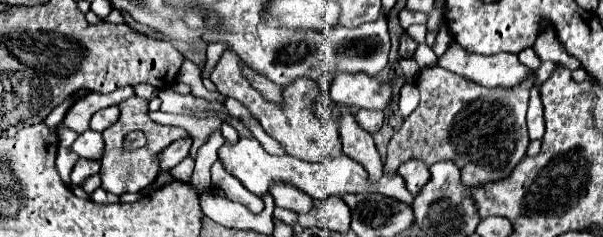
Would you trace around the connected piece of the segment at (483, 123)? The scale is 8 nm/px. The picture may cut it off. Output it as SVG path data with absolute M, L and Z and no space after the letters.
M441 66L423 68L417 76L421 102L389 142L385 172L393 174L401 162L419 158L429 166L439 160L455 162L461 170L463 184L471 188L507 178L517 162L525 158L531 142L527 136L525 112L535 78L537 76L531 74L511 88L485 88Z

